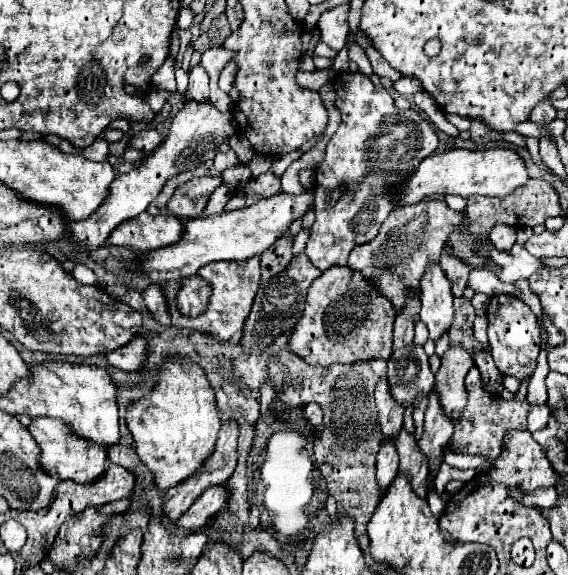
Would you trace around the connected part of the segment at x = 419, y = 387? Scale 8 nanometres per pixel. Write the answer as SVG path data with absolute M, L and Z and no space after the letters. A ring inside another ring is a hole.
M414 343L394 351L388 359L386 377L394 401L398 401L404 407L414 407L416 435L422 433L428 395L434 389L434 375L428 365L428 355L420 345Z

